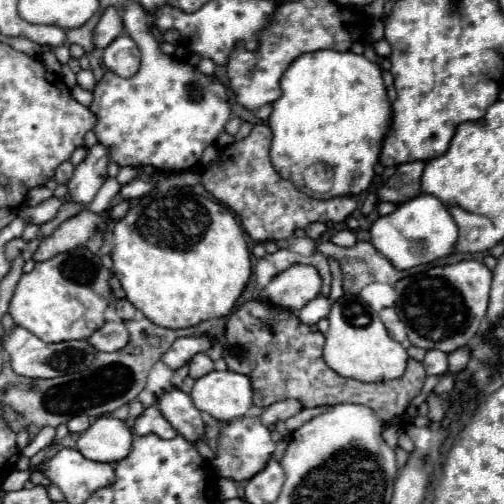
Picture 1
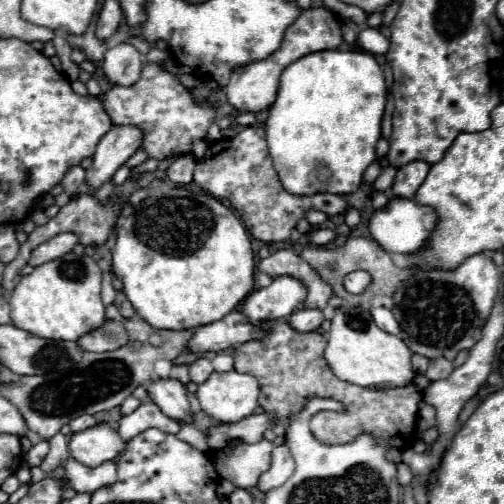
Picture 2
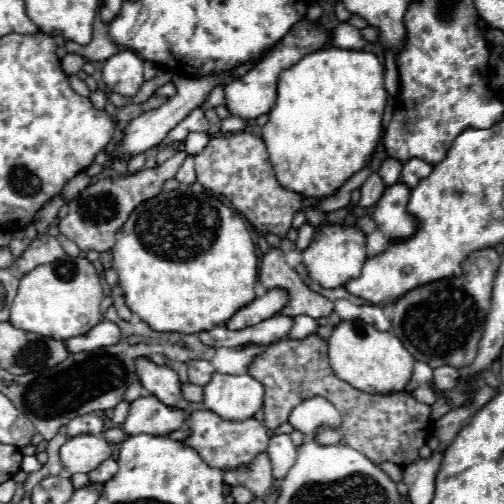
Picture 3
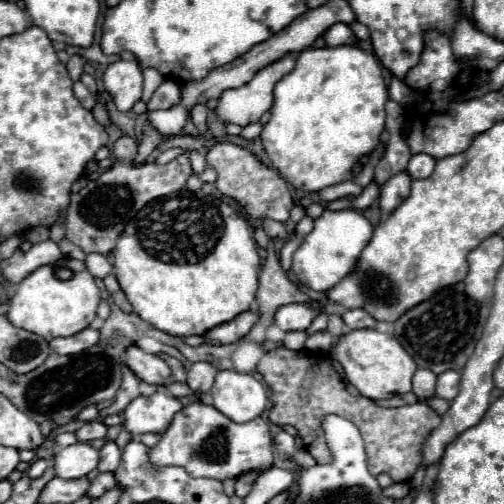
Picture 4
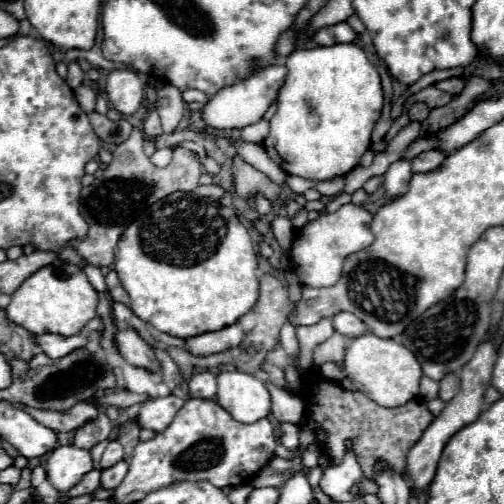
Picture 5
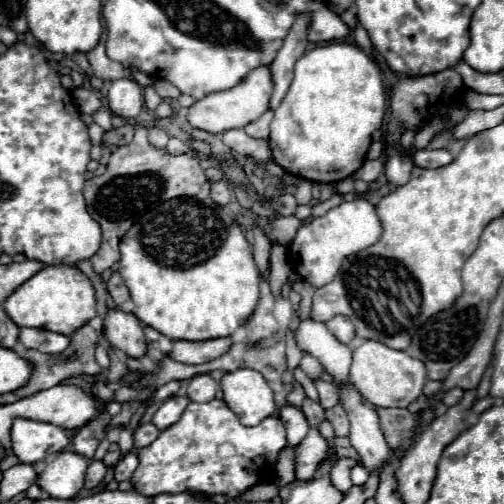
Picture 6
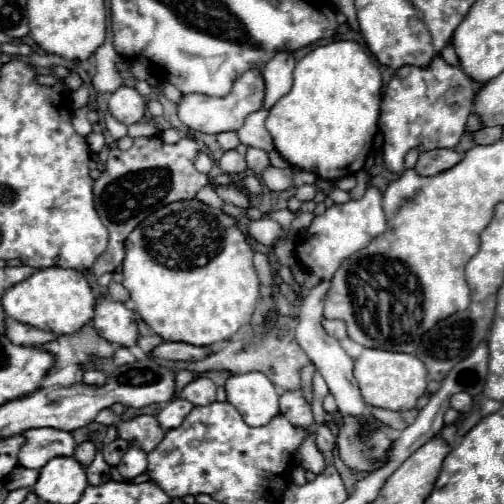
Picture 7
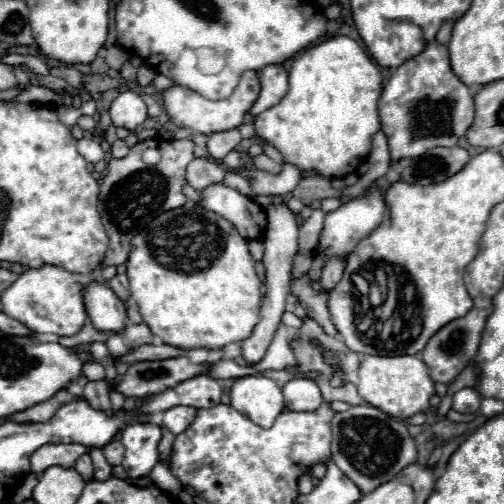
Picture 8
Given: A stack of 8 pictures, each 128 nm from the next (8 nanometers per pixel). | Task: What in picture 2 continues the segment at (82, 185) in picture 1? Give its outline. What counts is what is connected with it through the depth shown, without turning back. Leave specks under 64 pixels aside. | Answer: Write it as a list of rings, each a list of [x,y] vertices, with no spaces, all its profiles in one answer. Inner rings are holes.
[[[114,126],[104,134],[92,156],[92,166],[86,170],[86,184],[98,190],[114,172],[140,148],[142,132],[136,126]]]

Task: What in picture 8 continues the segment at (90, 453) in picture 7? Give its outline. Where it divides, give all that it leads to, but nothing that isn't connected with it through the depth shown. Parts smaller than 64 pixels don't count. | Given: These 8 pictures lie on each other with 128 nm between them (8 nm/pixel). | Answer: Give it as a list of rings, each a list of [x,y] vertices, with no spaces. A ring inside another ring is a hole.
[[[90,454],[80,456],[80,460],[76,460],[74,468],[82,474],[82,478],[84,478],[86,482],[90,482],[90,480],[92,480],[92,458],[90,458]]]

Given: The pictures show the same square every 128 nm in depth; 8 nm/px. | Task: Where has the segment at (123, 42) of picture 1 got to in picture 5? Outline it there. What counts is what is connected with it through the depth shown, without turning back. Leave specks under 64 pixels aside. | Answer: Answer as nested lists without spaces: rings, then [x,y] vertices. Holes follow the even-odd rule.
[[[112,70],[106,76],[106,92],[112,108],[116,108],[120,114],[130,116],[134,114],[142,100],[144,100],[146,84],[134,70]]]

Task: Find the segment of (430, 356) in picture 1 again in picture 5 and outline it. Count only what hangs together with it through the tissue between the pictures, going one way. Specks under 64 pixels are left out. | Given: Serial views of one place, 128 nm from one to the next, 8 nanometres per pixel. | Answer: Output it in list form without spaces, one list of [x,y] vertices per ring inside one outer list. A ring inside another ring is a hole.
[[[448,374],[448,376],[444,376],[444,380],[440,380],[440,398],[444,402],[452,400],[458,390],[460,390],[460,378],[458,378],[458,374]]]

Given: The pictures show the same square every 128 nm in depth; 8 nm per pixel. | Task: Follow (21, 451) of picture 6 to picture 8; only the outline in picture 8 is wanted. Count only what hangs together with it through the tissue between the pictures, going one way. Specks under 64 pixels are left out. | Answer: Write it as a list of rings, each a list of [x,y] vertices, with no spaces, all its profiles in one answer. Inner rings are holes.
[[[44,444],[32,452],[30,470],[34,470],[34,474],[42,474],[50,466],[70,468],[84,452],[88,452],[88,448],[82,444]]]

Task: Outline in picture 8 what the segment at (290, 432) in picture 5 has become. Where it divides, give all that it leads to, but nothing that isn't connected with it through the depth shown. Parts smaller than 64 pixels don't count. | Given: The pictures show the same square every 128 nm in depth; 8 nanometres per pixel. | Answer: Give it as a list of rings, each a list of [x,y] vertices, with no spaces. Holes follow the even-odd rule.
[[[294,378],[284,388],[284,404],[294,412],[312,412],[322,404],[320,388],[306,378]]]

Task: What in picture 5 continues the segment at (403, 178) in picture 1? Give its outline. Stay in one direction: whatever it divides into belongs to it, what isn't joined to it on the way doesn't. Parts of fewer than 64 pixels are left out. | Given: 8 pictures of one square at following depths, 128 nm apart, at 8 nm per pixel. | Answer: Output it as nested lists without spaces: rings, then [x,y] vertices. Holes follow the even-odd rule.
[[[438,150],[422,152],[422,154],[418,154],[416,158],[412,158],[412,172],[414,172],[414,174],[432,172],[432,170],[436,170],[436,168],[442,164],[444,158],[446,158],[446,156],[444,156],[442,152],[438,152]]]

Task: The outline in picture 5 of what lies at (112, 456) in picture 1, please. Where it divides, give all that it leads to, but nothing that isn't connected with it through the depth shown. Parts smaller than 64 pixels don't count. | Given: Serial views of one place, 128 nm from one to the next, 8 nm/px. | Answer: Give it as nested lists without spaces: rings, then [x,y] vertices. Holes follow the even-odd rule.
[[[72,444],[54,448],[48,462],[46,462],[48,482],[60,492],[70,490],[92,468],[94,466],[92,466],[90,450],[82,450]]]

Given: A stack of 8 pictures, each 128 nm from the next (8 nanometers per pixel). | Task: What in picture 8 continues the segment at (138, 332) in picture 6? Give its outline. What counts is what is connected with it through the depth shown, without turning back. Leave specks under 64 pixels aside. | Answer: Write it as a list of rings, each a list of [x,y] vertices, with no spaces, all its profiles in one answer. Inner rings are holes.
[[[90,282],[84,288],[86,312],[100,332],[122,332],[128,324],[124,302],[108,288],[108,284]]]

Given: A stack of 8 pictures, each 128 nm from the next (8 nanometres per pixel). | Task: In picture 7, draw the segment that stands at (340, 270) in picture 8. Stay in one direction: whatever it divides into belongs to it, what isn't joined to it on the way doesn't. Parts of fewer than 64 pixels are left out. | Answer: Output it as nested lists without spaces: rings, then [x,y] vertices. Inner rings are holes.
[[[320,282],[316,288],[310,290],[310,294],[302,300],[300,304],[300,312],[298,312],[298,326],[296,326],[296,340],[300,344],[300,348],[308,354],[308,358],[314,362],[314,366],[318,368],[318,372],[322,374],[322,378],[326,380],[332,396],[336,398],[338,410],[344,416],[364,416],[370,412],[368,404],[364,402],[360,388],[354,380],[352,368],[354,368],[354,360],[346,354],[346,350],[340,346],[340,342],[332,336],[328,336],[322,328],[322,306],[324,306],[324,296],[326,290],[330,288],[330,282]]]

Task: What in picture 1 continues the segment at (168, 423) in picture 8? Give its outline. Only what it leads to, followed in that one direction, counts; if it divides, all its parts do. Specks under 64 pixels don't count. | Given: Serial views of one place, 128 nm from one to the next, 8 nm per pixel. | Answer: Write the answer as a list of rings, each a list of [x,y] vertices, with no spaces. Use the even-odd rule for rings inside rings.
[[[150,406],[144,410],[140,418],[134,420],[132,430],[136,436],[146,436],[146,434],[156,434],[160,438],[174,438],[176,430],[168,424],[168,420],[160,414],[156,406]]]

